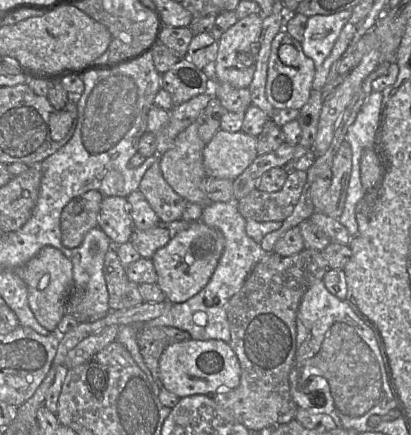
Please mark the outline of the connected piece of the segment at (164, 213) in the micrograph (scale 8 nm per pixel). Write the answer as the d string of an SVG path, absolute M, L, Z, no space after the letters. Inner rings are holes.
M160 157L145 172L138 190L160 221L173 222L182 219L188 201L177 194L164 179L160 168Z

